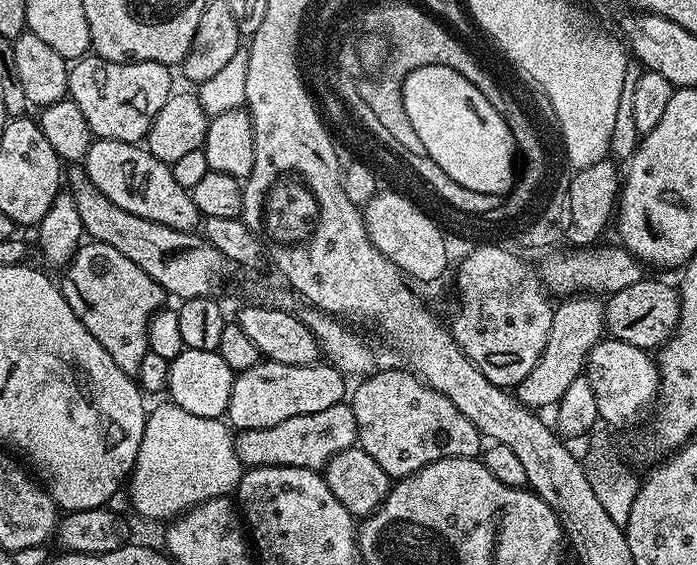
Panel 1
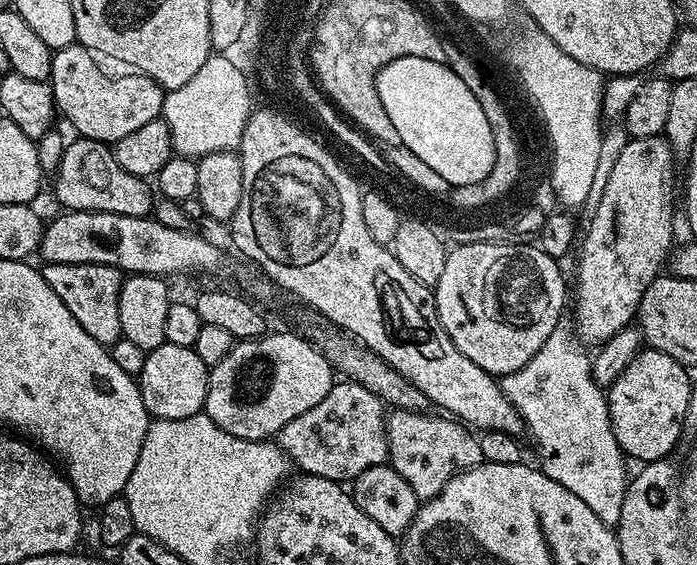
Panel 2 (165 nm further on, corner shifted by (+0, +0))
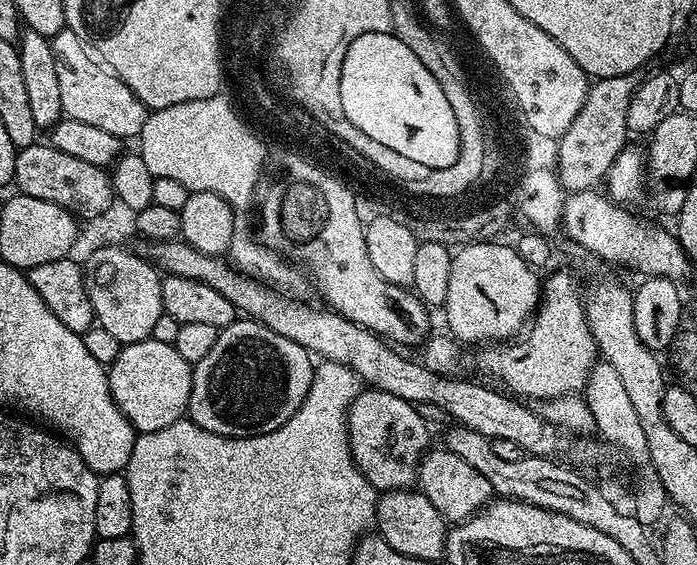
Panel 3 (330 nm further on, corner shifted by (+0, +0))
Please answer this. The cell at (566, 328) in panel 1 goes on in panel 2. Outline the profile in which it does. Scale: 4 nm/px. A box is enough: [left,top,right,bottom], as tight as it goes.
[574,135,676,346]

